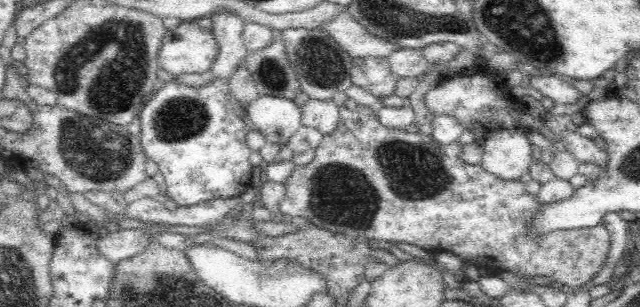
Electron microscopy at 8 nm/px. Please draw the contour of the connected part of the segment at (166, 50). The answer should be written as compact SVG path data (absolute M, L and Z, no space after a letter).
M195 20L181 21L177 27L166 29L159 50L158 62L161 68L171 75L181 73L203 73L211 69L216 55L218 43L212 30L199 26Z

